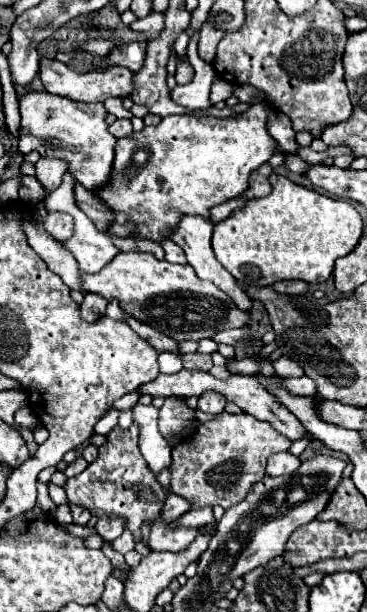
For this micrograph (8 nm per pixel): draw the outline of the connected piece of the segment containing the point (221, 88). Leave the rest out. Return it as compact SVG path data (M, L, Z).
M216 80L214 84L212 84L212 94L210 94L210 104L214 106L216 102L220 102L220 100L226 100L226 98L230 98L232 96L232 84L228 84L228 82L224 82L224 80Z

